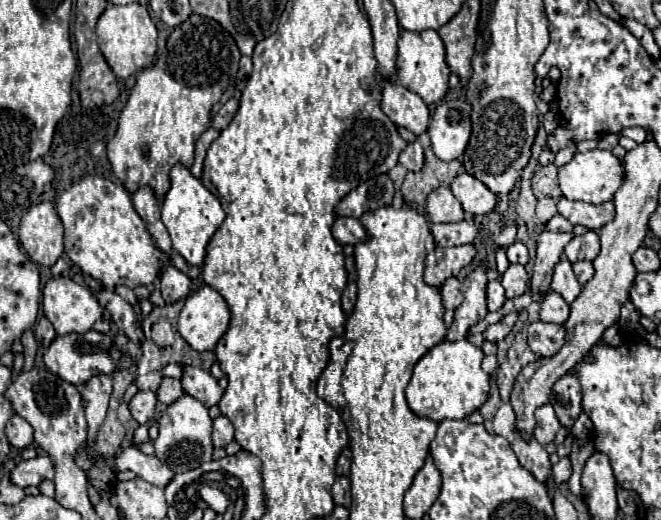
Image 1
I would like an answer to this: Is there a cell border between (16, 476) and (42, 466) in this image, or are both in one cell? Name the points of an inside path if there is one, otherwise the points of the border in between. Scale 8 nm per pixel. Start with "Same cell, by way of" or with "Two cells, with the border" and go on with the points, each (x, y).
Same cell, by way of (21, 470)

